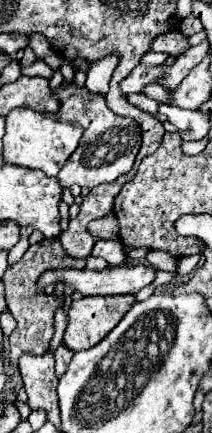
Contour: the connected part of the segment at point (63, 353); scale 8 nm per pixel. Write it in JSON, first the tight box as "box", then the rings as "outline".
{"box":[55,344,73,378],"outline":[[[63,344],[55,350],[55,374],[57,374],[57,378],[63,376],[63,372],[67,370],[67,364],[71,362],[71,358],[73,358],[73,352],[69,348],[65,348]]]}

